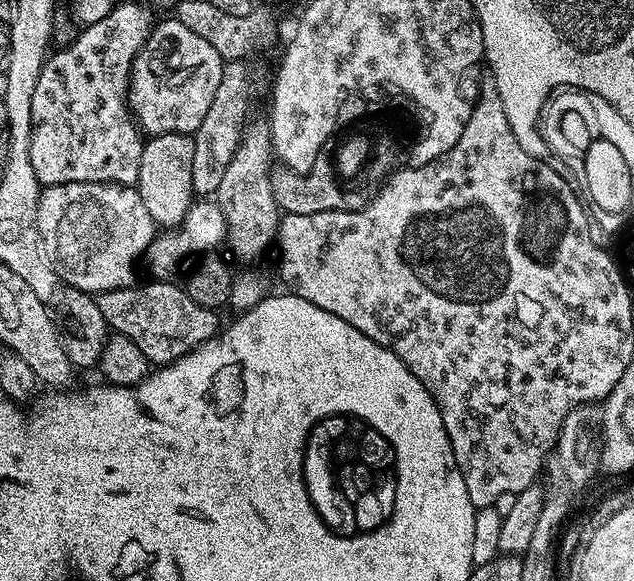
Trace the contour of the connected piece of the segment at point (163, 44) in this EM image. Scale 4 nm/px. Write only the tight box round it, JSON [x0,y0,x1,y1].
[127,17,225,136]

